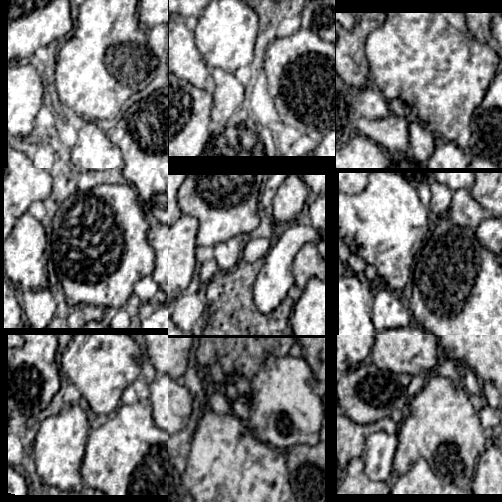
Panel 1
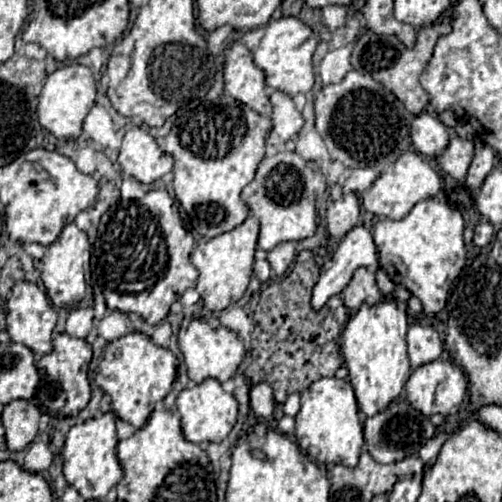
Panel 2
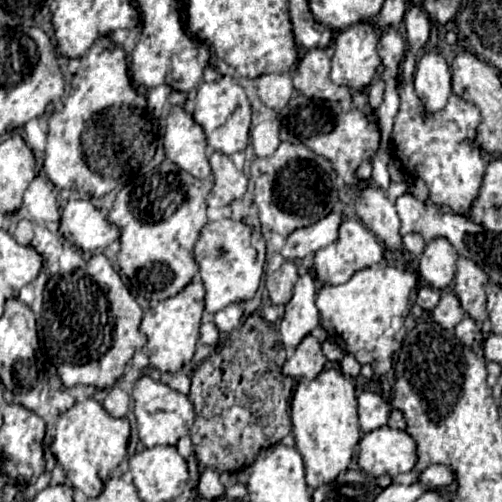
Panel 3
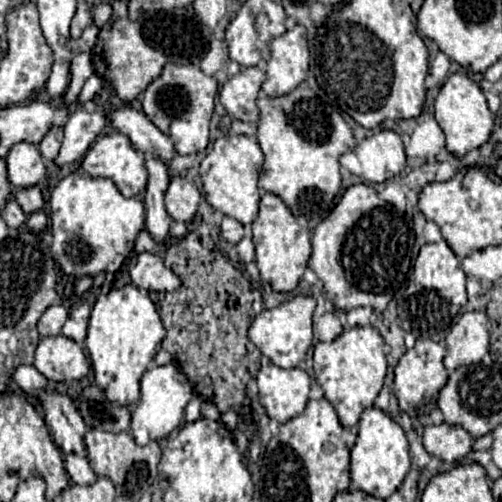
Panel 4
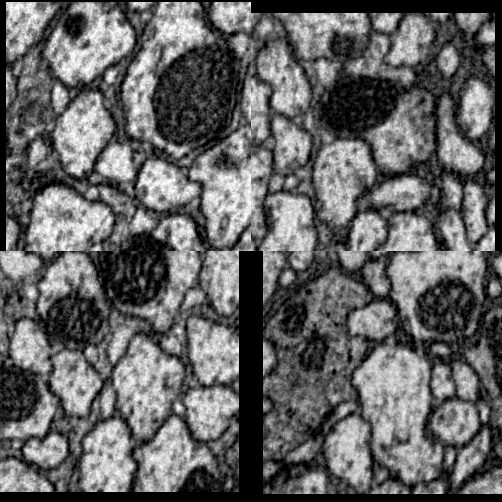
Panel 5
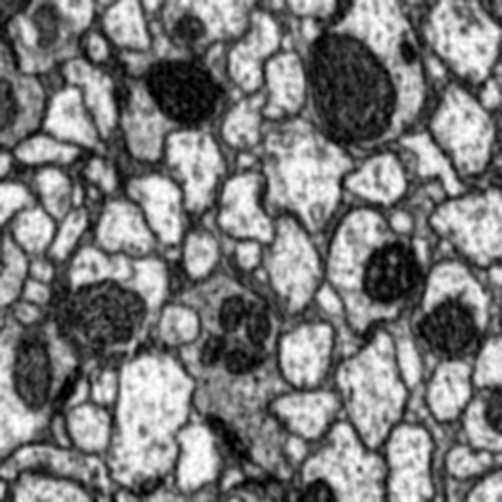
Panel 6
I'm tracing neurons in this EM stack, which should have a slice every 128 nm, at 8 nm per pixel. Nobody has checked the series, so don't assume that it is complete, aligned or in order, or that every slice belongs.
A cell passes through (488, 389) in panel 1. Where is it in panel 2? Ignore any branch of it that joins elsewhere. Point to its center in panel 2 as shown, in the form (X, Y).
(496, 418)

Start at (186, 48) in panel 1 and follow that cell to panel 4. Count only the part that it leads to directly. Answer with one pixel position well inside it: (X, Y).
(288, 54)

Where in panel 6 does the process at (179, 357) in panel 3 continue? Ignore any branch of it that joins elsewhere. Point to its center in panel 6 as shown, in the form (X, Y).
(295, 267)

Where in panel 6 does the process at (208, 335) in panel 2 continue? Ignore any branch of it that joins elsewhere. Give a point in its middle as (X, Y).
(305, 354)

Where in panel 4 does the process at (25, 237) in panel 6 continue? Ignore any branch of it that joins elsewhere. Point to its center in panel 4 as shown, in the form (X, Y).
(26, 168)

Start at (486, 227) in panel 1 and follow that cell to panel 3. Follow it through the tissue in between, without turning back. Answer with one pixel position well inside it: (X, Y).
(466, 331)

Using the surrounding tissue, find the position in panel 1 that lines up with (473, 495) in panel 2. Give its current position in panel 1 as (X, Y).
(447, 455)

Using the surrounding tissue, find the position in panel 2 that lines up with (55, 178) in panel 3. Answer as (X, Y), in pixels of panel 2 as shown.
(121, 102)

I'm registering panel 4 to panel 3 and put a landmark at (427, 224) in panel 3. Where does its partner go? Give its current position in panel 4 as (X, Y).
(45, 122)

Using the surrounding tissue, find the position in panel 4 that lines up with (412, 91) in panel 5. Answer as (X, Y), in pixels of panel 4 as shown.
(120, 18)

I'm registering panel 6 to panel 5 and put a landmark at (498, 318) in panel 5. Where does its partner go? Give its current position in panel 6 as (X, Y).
(54, 315)

